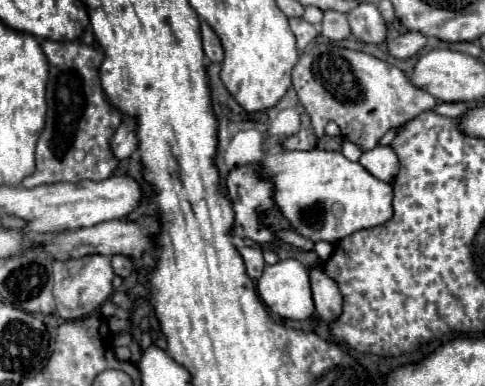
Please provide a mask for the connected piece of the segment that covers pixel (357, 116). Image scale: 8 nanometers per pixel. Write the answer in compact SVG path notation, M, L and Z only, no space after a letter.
M314 43L292 69L292 87L306 109L318 137L328 121L334 121L346 141L356 143L362 151L374 149L378 139L398 125L418 117L424 109L434 109L436 99L410 85L404 71L388 61L376 59L362 51L350 51L334 43Z

